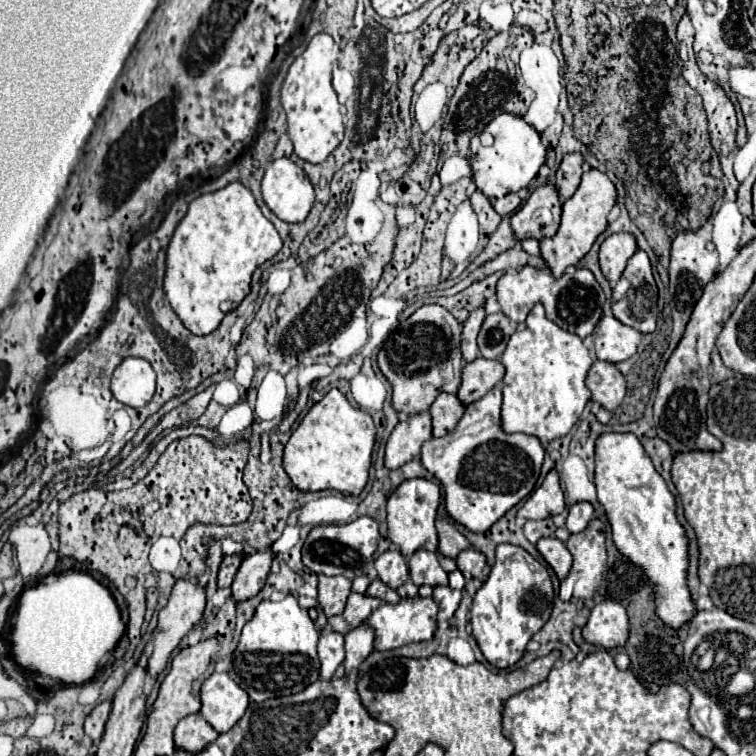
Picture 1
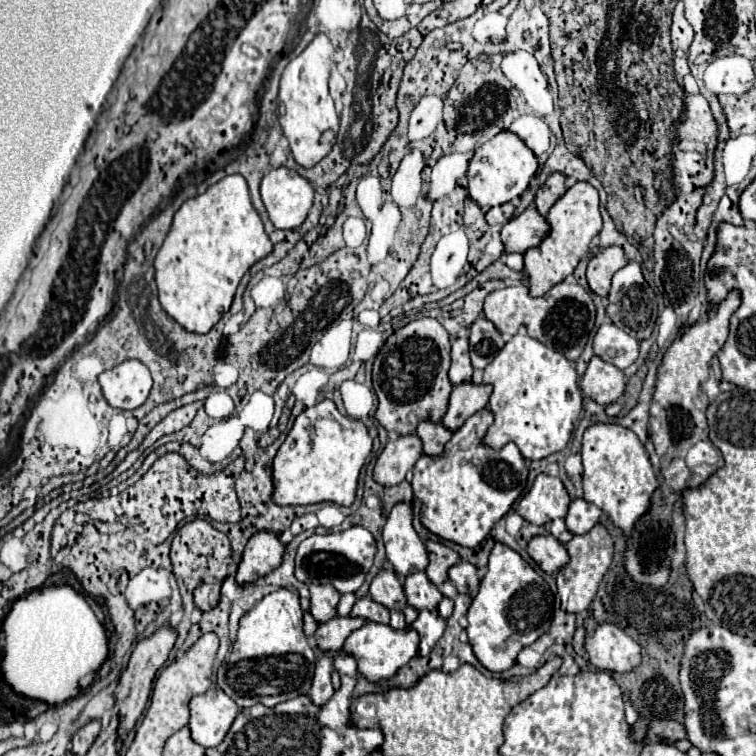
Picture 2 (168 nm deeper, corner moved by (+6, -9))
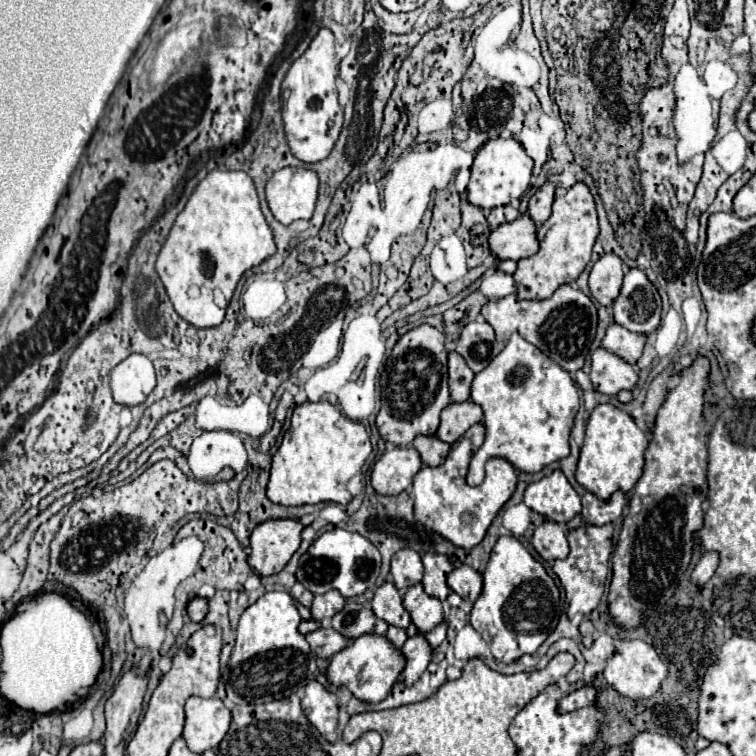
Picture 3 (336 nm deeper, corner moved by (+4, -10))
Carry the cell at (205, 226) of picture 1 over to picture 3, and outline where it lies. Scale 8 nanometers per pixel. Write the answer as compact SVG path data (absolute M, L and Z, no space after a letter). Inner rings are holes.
M212 170L192 192L188 204L178 214L170 234L158 252L156 272L174 304L174 310L196 328L212 328L224 320L226 304L232 298L232 292L246 270L268 260L276 252L274 236L270 226L264 220L264 214L258 204L256 188L252 178L240 170ZM218 290L222 290L222 304L218 302Z

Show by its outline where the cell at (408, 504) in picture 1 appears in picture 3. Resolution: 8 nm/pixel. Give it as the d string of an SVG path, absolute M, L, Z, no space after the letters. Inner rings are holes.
M404 548L392 558L392 576L398 590L408 590L412 584L422 580L422 560L416 550Z

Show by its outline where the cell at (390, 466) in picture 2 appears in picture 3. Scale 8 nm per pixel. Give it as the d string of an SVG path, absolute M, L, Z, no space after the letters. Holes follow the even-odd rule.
M390 446L372 468L372 488L384 496L398 496L412 484L420 468L422 460L414 448Z

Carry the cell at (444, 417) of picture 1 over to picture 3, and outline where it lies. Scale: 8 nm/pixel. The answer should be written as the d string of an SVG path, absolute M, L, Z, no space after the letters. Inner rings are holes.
M418 436L414 440L414 448L418 450L424 466L440 466L446 460L450 444L438 440L436 436Z

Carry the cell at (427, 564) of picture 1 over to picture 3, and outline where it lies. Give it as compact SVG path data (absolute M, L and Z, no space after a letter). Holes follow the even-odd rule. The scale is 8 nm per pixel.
M416 584L406 590L404 608L410 612L410 618L420 632L430 632L444 620L442 602L428 596L422 584Z

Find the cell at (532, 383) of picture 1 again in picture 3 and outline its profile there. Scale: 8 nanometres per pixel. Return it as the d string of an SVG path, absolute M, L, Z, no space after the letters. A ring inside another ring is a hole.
M512 334L504 350L476 374L470 388L470 400L482 408L486 428L484 444L472 456L468 468L466 482L470 486L484 482L484 464L490 458L504 458L518 472L534 474L570 454L568 436L580 406L578 388L566 370L520 334Z

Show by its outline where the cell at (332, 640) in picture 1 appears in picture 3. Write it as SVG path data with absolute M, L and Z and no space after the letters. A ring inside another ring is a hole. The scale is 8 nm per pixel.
M316 680L306 686L302 696L302 710L328 742L334 744L338 740L338 700L334 694L328 694Z

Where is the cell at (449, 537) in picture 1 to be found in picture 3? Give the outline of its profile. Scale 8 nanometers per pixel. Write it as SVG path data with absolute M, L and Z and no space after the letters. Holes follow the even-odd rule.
M426 554L424 556L424 592L428 596L436 596L438 600L446 600L450 588L446 584L446 576L452 572L452 562L442 554Z

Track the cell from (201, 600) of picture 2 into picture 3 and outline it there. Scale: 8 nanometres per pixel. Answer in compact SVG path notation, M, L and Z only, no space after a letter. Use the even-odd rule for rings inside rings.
M194 598L190 600L188 604L188 616L192 622L202 622L204 616L208 612L208 600L202 600L202 598Z

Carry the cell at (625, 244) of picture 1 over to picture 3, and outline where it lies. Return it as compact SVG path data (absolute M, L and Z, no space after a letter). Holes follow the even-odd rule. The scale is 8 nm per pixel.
M616 254L602 256L590 270L590 292L602 306L612 306L622 286L622 260Z

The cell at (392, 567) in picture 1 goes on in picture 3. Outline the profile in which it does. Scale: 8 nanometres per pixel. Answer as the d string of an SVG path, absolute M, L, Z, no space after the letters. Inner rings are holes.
M390 582L382 584L376 590L376 594L372 598L372 610L380 620L384 620L392 626L398 626L398 628L406 630L408 624L410 624L410 614L402 606L400 590Z

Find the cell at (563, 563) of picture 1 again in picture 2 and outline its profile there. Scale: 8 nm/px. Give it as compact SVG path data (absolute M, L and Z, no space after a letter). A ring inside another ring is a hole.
M552 535L534 537L528 543L528 555L540 565L540 569L544 573L550 573L550 575L560 571L570 561L564 545L558 539L554 539Z

